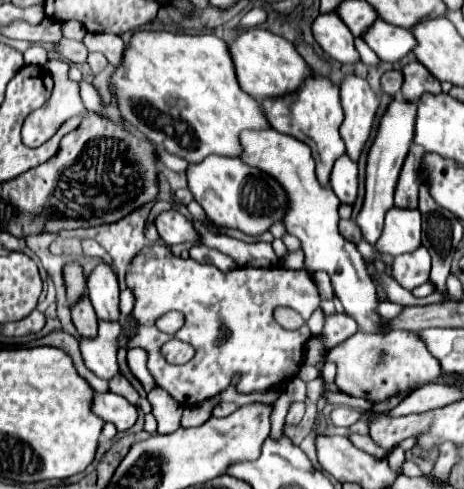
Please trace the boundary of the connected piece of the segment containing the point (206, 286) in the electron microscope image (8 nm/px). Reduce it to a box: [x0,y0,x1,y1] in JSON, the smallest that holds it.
[120,245,320,407]

